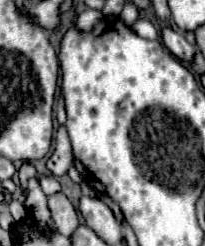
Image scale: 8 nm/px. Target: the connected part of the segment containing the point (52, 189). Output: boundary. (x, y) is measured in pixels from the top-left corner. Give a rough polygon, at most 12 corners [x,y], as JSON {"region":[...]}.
{"region":[[41,176],[39,184],[45,194],[61,190],[55,176]]}

